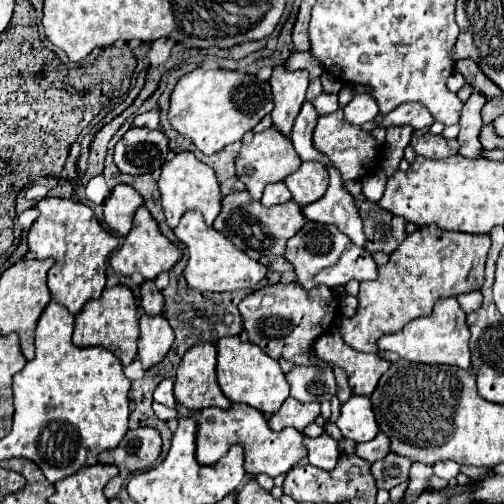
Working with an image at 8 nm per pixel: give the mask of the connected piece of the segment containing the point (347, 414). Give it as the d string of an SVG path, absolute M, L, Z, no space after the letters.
M351 395L349 401L341 405L341 415L335 421L343 437L353 439L355 443L371 441L379 429L371 409L371 401L365 395Z

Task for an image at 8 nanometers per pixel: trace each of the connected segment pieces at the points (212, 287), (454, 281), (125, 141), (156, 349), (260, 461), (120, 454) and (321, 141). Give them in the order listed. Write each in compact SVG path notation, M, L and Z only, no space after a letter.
M187 211L179 225L173 229L175 237L187 247L189 261L183 271L183 277L189 287L197 291L235 291L235 289L249 289L255 287L267 273L267 269L253 261L247 253L239 251L231 241L227 241L219 231L215 231L211 225L203 221L203 215L199 211Z
M437 225L419 227L391 253L389 263L379 267L375 281L361 281L357 313L341 325L343 341L357 351L377 353L377 339L381 335L401 331L419 315L431 315L439 299L481 289L489 245L487 235L443 231Z
M131 127L115 145L113 161L121 173L143 175L157 171L167 155L167 137L159 129L151 131L143 127Z
M141 315L139 325L141 325L141 335L137 339L137 347L139 347L137 355L143 367L149 369L157 365L169 351L173 343L173 329L165 315L155 315L155 317Z
M231 405L227 411L209 407L203 409L197 419L197 461L199 465L213 465L223 457L229 447L241 445L245 449L245 471L251 475L267 473L269 477L285 475L291 467L295 467L305 455L307 449L303 447L303 433L297 429L283 429L279 433L271 431L267 419L261 411L251 409L249 405Z
M151 427L129 429L115 449L99 453L99 463L119 467L119 475L111 479L105 487L107 499L117 498L125 477L149 469L159 455L161 455L161 437L159 431Z
M341 109L335 111L335 113L329 113L329 115L321 115L317 119L317 127L313 131L313 147L319 153L329 157L331 165L339 171L343 183L347 183L351 179L365 177L377 165L377 143L361 127L347 123Z

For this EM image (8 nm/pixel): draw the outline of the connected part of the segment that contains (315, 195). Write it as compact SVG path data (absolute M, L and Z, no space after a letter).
M303 161L295 173L285 179L293 199L299 205L307 205L323 197L329 185L329 171L319 161Z

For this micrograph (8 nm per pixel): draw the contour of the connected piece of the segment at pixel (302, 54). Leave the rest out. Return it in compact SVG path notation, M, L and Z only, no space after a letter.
M293 51L289 55L289 59L285 61L285 69L293 71L293 69L307 69L309 71L309 79L319 79L323 73L323 65L309 53L309 51Z

